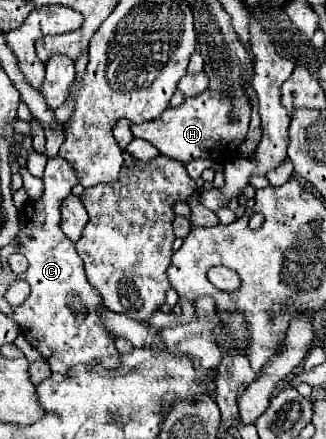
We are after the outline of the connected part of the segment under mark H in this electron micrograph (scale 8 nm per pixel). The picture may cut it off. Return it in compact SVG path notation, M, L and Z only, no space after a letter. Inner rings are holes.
M204 90L196 98L186 98L178 108L164 110L156 120L144 122L144 124L132 124L132 134L136 138L148 140L154 144L160 154L174 158L182 164L190 162L192 158L212 158L216 162L228 162L238 156L238 146L244 142L244 136L248 132L250 124L250 106L246 98L236 98L234 104L230 100L220 98L220 94L212 90ZM236 114L238 118L232 122L228 116Z

